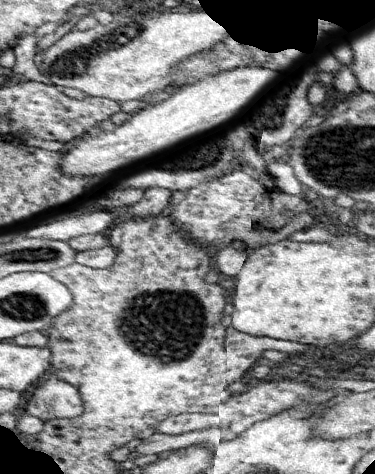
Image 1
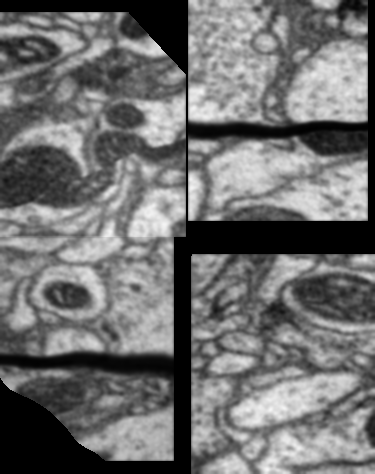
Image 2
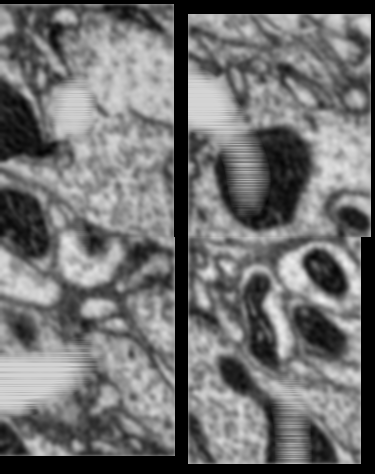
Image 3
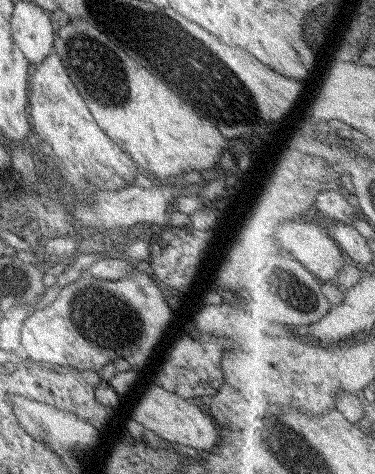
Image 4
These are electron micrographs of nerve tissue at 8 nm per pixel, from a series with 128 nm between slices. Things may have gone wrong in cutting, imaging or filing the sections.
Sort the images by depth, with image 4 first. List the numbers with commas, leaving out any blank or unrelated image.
4, 2, 1, 3

